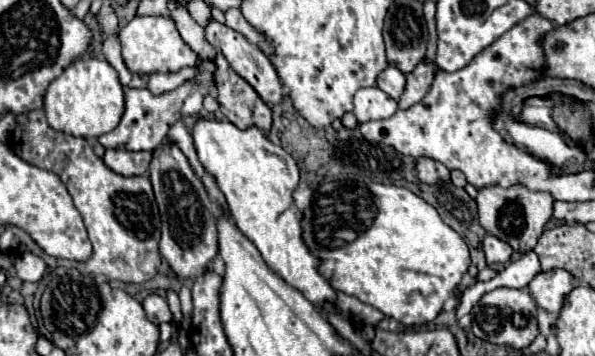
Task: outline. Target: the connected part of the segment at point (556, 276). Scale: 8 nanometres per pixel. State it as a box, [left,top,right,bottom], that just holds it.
[530,269,576,313]

